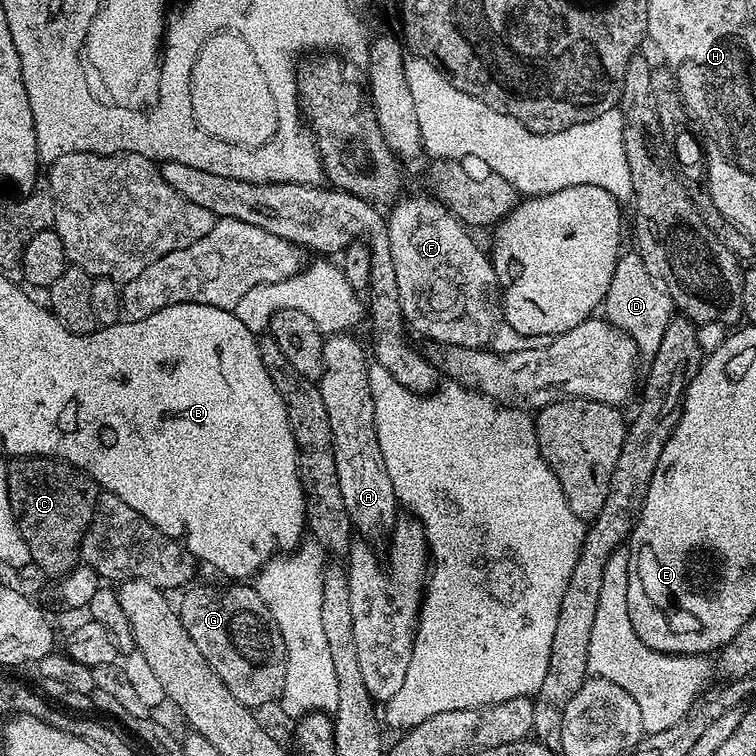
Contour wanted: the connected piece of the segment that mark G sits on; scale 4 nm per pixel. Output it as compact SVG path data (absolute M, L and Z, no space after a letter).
M244 582L225 585L225 588L189 587L178 600L182 626L186 626L186 634L202 650L202 658L214 666L214 674L226 682L226 690L238 702L253 710L260 710L263 704L275 705L286 686L286 646L282 634L255 587Z

